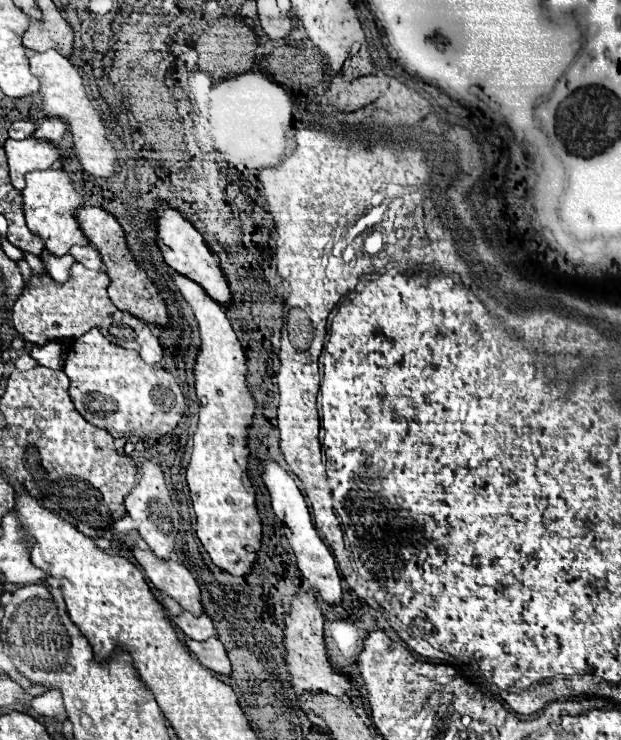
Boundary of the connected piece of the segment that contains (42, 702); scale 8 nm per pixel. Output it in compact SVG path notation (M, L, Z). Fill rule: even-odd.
M51 690L51 692L45 692L37 698L31 700L31 708L45 716L45 718L55 718L55 720L65 720L65 708L63 708L63 700L61 700L61 694Z

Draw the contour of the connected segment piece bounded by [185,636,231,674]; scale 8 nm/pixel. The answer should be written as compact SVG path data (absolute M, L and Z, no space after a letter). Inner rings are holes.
M213 636L211 640L205 640L205 642L195 642L195 640L187 638L185 646L205 668L209 668L217 674L229 674L231 664L229 664L227 652L217 636Z

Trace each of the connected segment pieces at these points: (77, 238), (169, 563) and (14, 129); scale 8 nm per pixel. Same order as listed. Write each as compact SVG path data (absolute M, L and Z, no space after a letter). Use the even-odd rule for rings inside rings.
M35 170L25 176L27 186L23 188L23 214L31 232L35 232L49 254L65 256L73 244L87 244L81 228L77 226L73 214L79 206L83 206L83 198L73 188L73 182L63 170Z
M137 546L131 548L135 560L141 564L153 586L173 600L179 602L179 606L195 616L203 614L203 606L199 602L199 586L195 578L191 576L189 568L173 560L163 560L153 556L151 550L139 550Z
M17 120L17 122L13 122L9 126L7 132L9 132L9 138L23 140L23 138L29 138L33 134L33 130L35 130L35 124L33 122L29 122L29 120Z

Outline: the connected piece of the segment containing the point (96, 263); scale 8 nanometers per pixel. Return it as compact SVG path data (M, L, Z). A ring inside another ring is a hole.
M73 246L71 250L69 250L69 254L77 260L77 262L81 262L85 268L91 268L91 270L101 270L101 266L103 266L103 262L101 262L101 256L97 254L97 250L93 248L93 246Z

